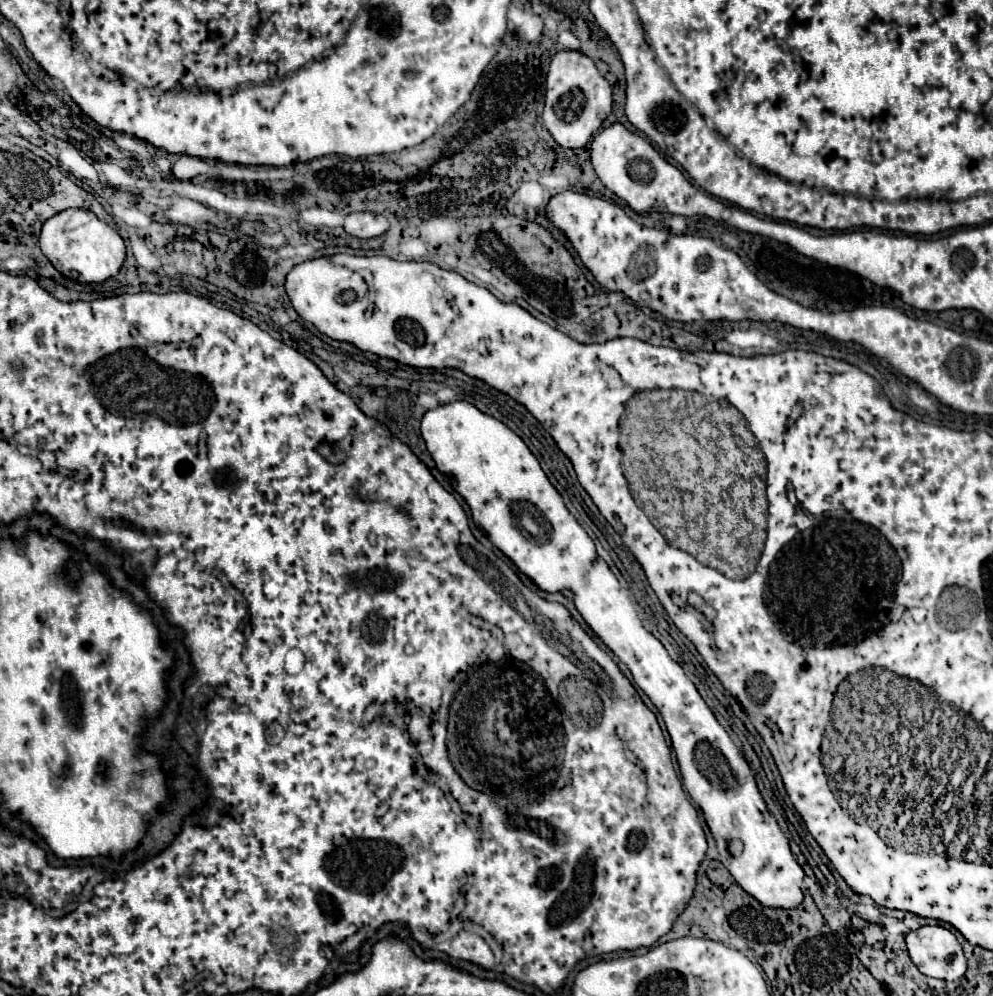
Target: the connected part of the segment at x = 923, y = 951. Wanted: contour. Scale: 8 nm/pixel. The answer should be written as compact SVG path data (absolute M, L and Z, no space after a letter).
M921 926L905 936L913 964L931 978L959 980L967 960L955 934L943 926Z

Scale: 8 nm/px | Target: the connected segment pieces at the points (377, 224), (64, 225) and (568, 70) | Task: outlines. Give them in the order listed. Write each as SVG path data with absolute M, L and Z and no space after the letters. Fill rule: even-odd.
M353 212L345 218L345 232L367 240L367 238L377 238L389 230L389 220L381 214L373 212Z
M63 210L45 222L39 236L41 252L65 276L77 282L105 282L125 262L125 242L107 222L89 210Z
M575 50L557 52L551 60L547 74L547 92L545 92L545 110L543 126L551 132L553 140L563 148L583 148L589 144L593 134L611 114L611 86L597 72L591 58Z

